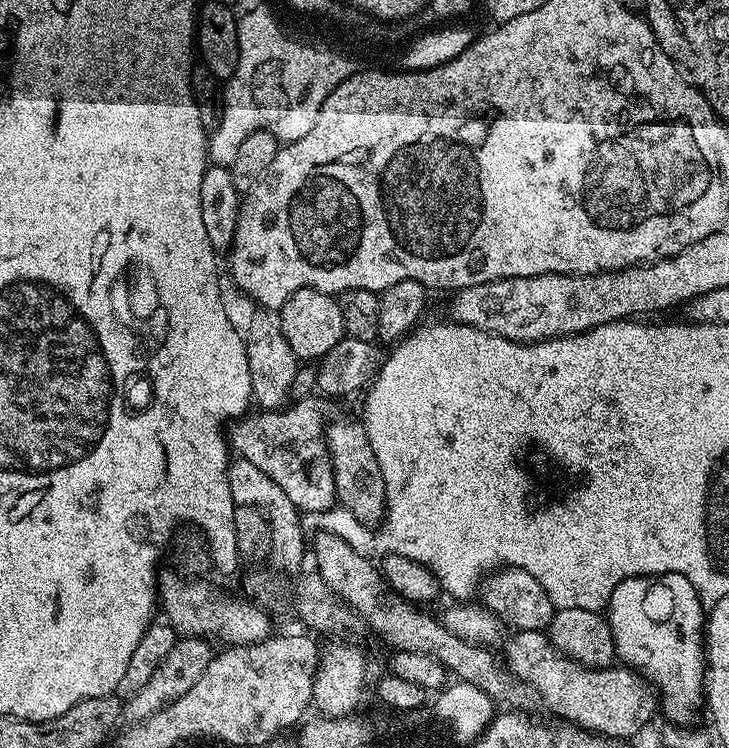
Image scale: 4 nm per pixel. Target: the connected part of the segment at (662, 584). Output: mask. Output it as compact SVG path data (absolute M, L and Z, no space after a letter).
M663 572L660 576L645 578L628 576L618 586L614 586L614 594L610 594L606 619L614 634L616 660L640 673L657 693L662 697L662 712L676 726L688 726L693 723L696 711L701 711L705 703L704 695L704 630L706 627L706 608L700 596L690 586L682 574Z

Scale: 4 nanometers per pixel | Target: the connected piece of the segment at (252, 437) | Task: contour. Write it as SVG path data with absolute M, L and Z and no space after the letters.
M297 400L283 410L257 411L257 416L245 414L226 432L231 451L241 460L254 462L264 474L270 474L304 514L326 512L337 503L326 439L326 415L317 400Z

